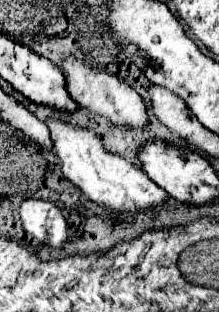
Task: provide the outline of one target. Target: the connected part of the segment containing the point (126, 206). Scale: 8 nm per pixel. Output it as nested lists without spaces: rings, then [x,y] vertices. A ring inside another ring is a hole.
[[[48,120],[46,124],[50,128],[50,138],[54,142],[56,156],[60,158],[64,178],[70,180],[76,188],[80,188],[82,194],[88,196],[92,202],[116,212],[134,214],[134,210],[156,208],[166,202],[166,198],[170,198],[156,182],[152,182],[144,174],[144,170],[138,170],[128,160],[106,152],[94,132],[86,128],[68,126],[58,120]]]

